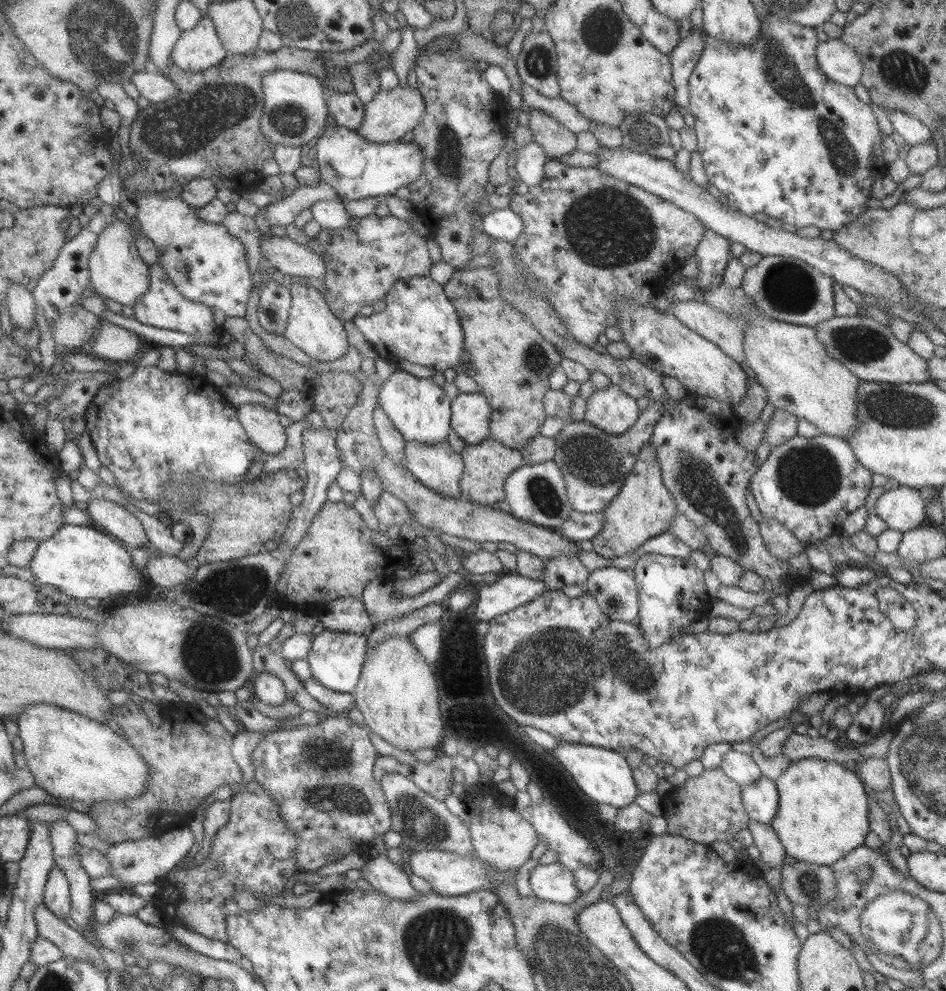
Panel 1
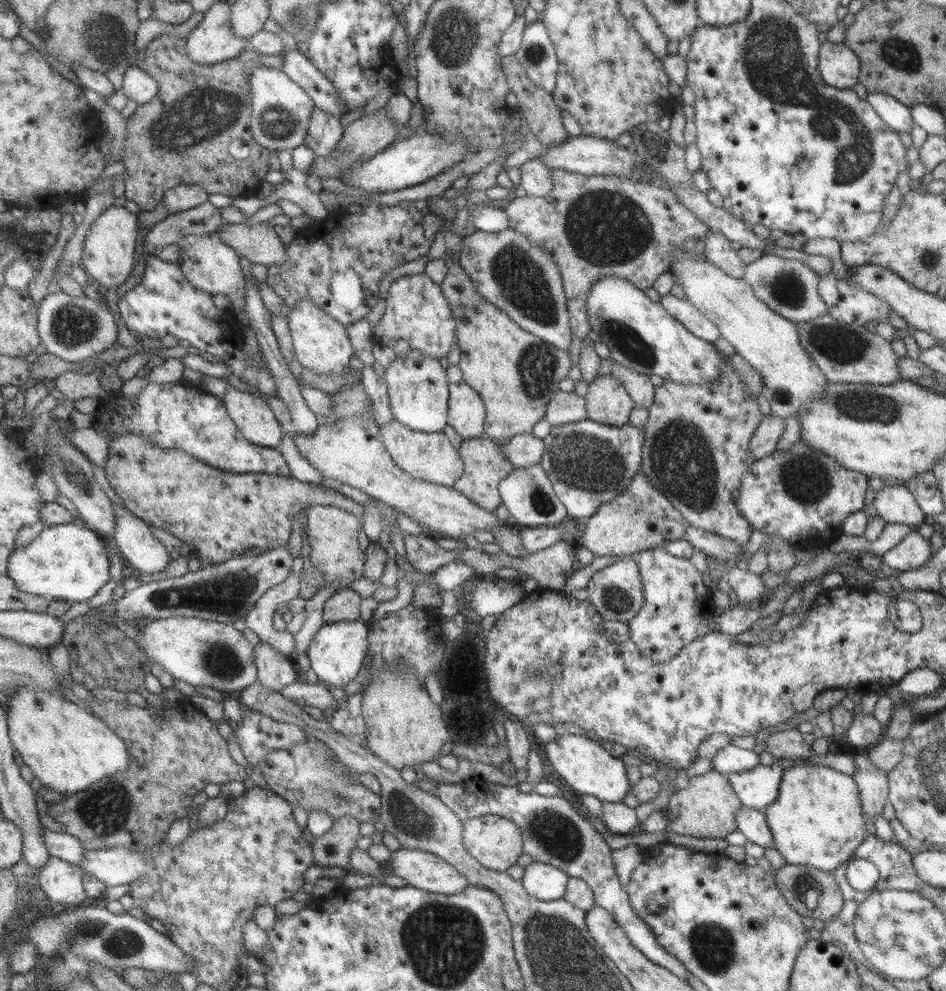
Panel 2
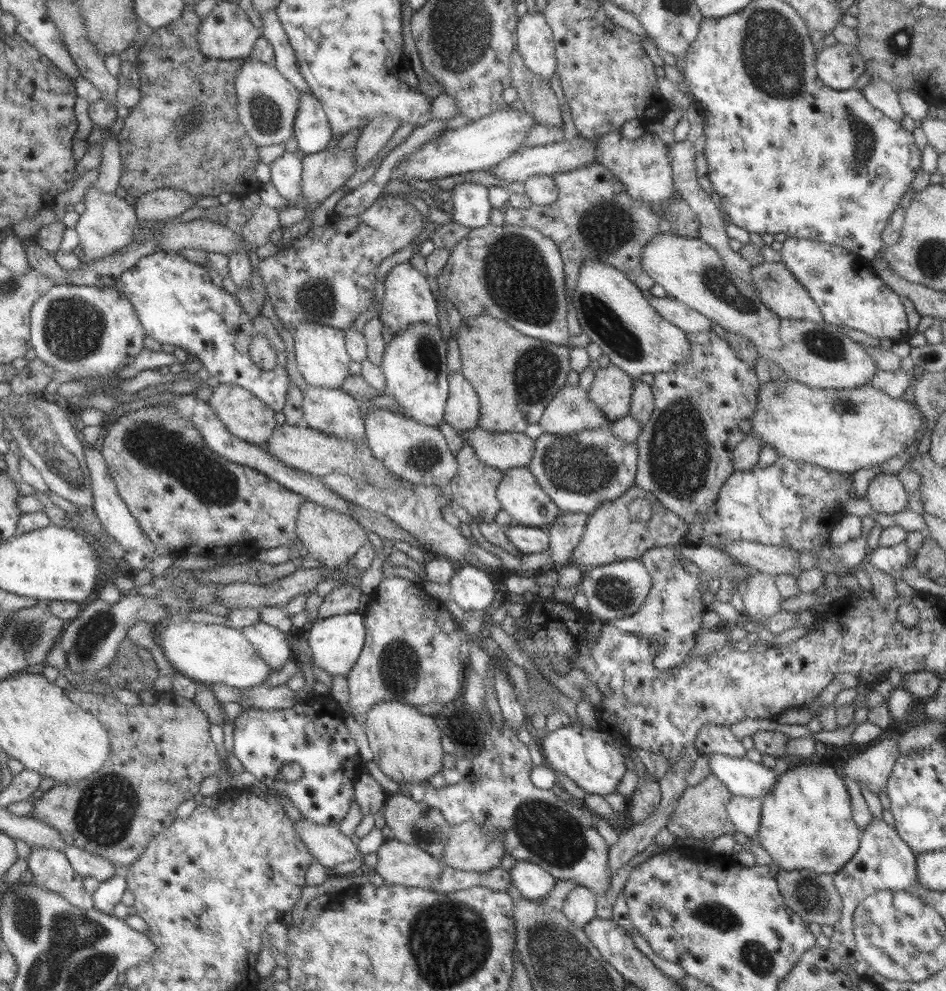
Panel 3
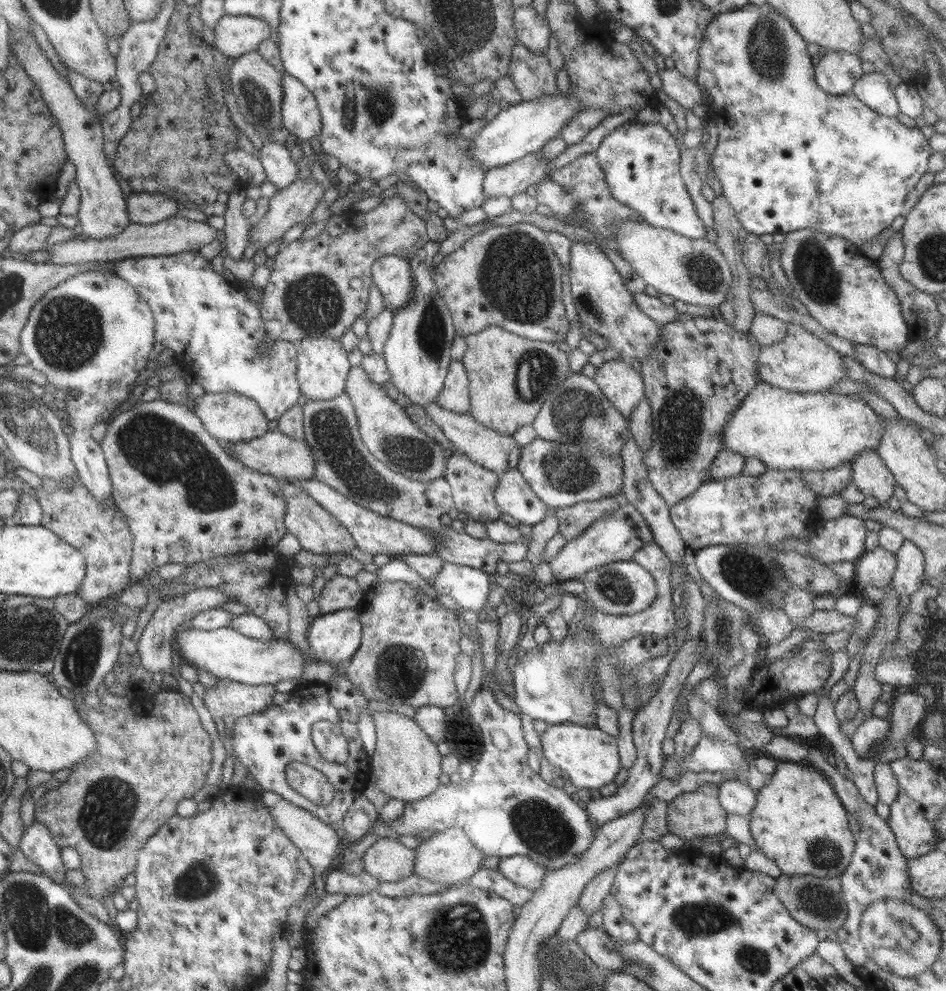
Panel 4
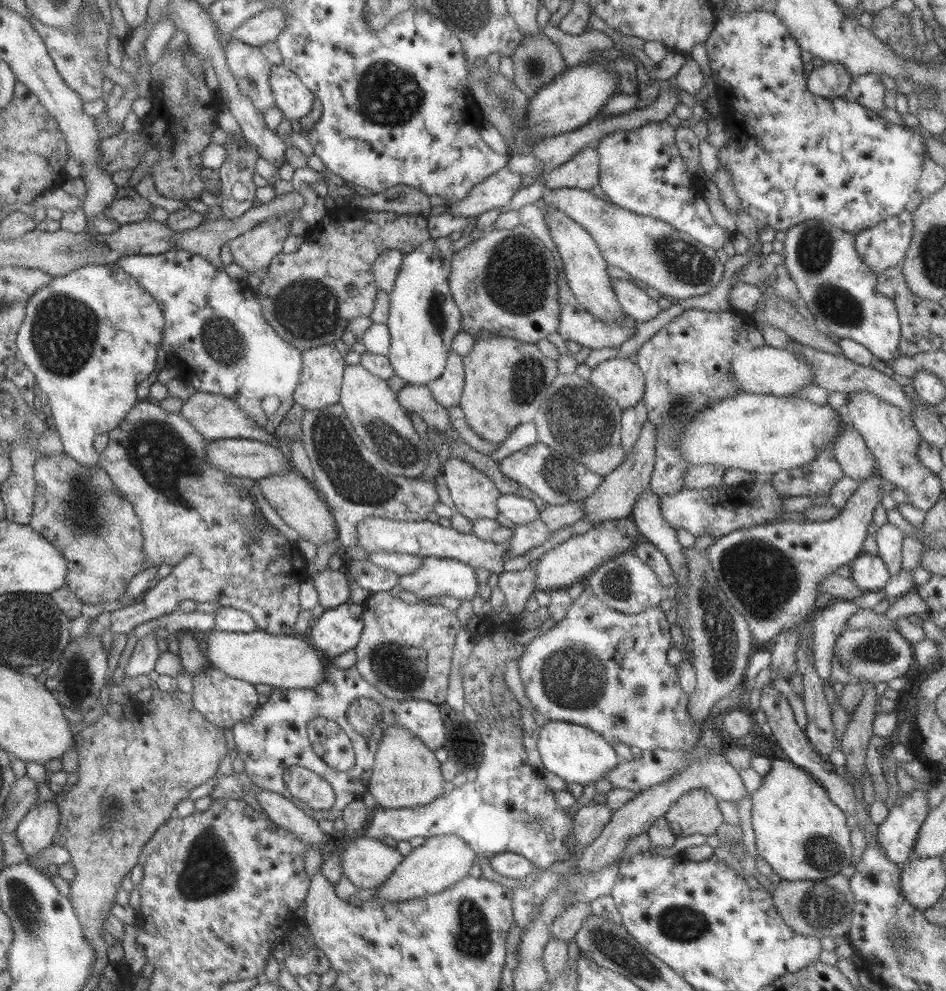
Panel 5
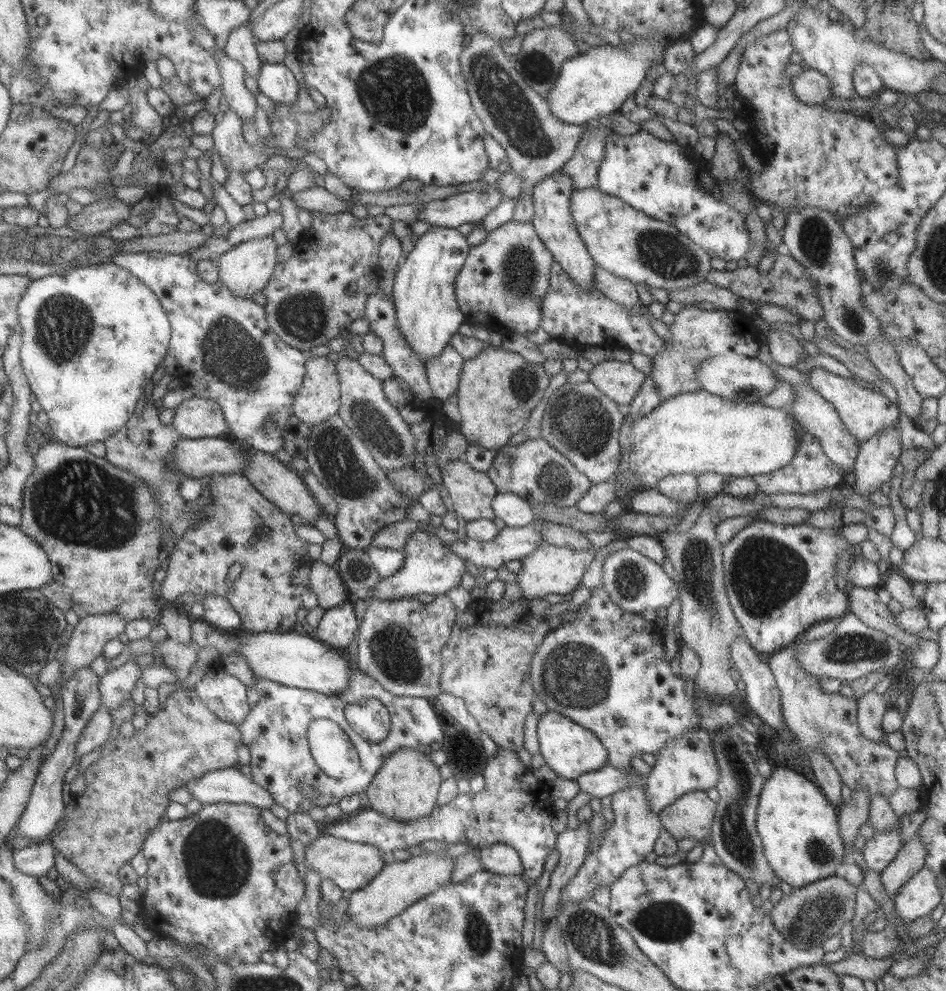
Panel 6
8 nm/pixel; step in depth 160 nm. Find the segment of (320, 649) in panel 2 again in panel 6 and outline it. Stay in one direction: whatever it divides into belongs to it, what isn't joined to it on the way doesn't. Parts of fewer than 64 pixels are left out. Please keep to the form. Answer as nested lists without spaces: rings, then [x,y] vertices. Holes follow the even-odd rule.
[[[353,597],[341,604],[324,609],[315,628],[317,640],[335,648],[345,648],[357,630],[357,620],[353,613]]]

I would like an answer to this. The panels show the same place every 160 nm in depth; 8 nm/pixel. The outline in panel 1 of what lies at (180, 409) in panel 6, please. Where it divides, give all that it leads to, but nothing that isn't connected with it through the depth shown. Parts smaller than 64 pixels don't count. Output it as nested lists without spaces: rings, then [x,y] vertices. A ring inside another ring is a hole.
[[[257,403],[242,404],[235,407],[235,412],[248,440],[264,455],[275,455],[285,447],[285,428],[279,423],[277,413]]]

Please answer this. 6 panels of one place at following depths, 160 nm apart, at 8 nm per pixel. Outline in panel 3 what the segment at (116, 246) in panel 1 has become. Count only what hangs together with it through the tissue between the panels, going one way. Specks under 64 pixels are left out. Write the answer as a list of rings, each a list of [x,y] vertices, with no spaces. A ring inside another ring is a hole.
[[[94,184],[84,192],[82,202],[83,211],[79,214],[74,228],[79,238],[76,252],[81,259],[101,258],[133,241],[133,234],[137,230],[137,215],[134,213],[134,208],[124,199],[115,193],[99,192]]]

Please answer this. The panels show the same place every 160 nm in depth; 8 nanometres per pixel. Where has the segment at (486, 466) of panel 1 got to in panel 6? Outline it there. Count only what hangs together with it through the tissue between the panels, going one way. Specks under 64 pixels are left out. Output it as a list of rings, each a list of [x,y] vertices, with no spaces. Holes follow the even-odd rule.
[[[461,458],[451,460],[440,472],[456,517],[464,521],[495,518],[491,502],[498,492],[487,473],[471,469]]]

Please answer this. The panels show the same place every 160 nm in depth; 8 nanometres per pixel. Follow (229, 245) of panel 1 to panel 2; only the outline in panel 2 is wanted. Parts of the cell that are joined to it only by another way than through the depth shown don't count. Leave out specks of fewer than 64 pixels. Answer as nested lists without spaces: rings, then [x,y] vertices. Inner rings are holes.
[[[215,234],[187,235],[181,237],[177,245],[180,246],[179,263],[183,276],[201,292],[208,295],[225,294],[230,300],[229,310],[242,308],[244,310],[245,265],[226,242],[219,241]]]

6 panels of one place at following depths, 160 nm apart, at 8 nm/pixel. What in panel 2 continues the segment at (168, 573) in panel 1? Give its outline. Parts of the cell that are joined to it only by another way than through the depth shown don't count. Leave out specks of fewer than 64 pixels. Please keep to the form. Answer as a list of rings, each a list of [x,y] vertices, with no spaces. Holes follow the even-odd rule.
[[[112,506],[115,519],[111,537],[129,570],[145,574],[163,572],[169,564],[169,555],[152,530],[123,506]]]

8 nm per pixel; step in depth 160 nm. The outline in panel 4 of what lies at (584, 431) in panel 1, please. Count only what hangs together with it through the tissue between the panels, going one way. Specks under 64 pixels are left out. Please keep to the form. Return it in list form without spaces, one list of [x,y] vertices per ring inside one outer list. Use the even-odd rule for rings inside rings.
[[[535,438],[530,444],[521,447],[516,470],[535,497],[549,509],[557,510],[577,502],[593,502],[615,496],[622,491],[621,455],[607,457],[601,449],[587,450],[579,445]]]

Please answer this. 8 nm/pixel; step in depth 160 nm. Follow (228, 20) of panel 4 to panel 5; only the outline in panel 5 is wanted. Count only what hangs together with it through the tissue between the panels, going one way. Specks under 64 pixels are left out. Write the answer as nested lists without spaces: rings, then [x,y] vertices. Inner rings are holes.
[[[275,5],[273,8],[261,10],[259,14],[251,16],[243,22],[231,33],[230,39],[252,47],[263,46],[263,43],[277,39],[277,35],[283,31],[285,20],[283,10],[279,10],[279,7]]]

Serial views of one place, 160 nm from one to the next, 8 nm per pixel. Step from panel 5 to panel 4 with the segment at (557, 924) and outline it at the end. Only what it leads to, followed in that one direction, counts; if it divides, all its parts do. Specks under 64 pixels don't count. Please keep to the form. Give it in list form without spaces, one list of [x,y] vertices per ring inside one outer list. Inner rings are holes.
[[[618,862],[599,874],[596,874],[580,892],[580,898],[576,902],[577,907],[585,912],[585,915],[592,915],[599,909],[602,900],[610,893],[611,883],[615,876],[615,870]]]

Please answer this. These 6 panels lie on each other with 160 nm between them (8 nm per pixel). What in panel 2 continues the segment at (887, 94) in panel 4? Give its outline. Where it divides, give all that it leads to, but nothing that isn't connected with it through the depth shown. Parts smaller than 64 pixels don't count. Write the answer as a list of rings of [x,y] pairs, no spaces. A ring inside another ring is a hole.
[[[867,93],[865,101],[873,107],[879,118],[891,130],[897,132],[910,132],[912,118],[910,109],[898,102],[895,98],[882,93]]]

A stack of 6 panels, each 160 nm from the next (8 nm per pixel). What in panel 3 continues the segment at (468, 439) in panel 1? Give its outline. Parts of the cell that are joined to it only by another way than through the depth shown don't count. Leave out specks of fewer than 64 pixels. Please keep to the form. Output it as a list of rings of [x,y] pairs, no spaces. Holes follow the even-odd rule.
[[[460,372],[448,373],[448,391],[443,415],[445,422],[457,433],[478,426],[478,396]]]

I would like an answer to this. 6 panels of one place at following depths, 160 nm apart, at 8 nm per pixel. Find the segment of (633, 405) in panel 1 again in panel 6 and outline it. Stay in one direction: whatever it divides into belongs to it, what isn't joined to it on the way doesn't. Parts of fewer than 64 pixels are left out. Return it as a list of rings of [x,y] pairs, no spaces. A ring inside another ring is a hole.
[[[614,359],[595,363],[588,373],[591,384],[623,408],[638,393],[645,377],[647,376],[635,369],[629,361],[620,362]]]

